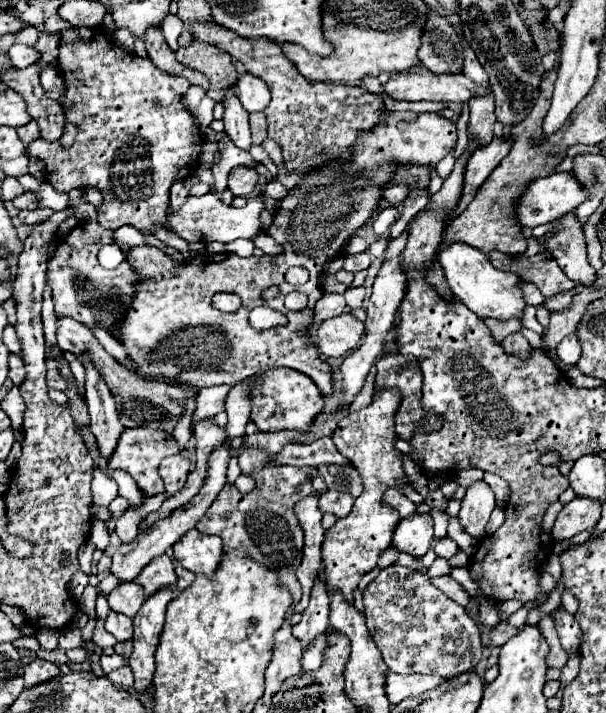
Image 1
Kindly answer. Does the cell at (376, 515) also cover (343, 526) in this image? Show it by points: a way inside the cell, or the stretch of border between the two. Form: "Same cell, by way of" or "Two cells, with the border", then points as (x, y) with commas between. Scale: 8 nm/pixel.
Same cell, by way of (372, 520)

